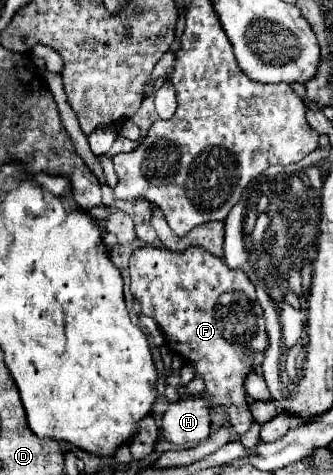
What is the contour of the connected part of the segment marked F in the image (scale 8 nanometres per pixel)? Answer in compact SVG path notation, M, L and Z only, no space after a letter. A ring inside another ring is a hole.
M142 247L132 251L130 257L130 289L136 301L140 301L142 313L152 317L162 333L166 335L166 343L172 353L178 353L196 367L196 375L200 375L206 383L206 391L214 403L214 409L224 409L230 417L230 425L238 435L244 435L250 425L250 409L246 403L244 377L252 369L252 359L258 351L266 351L266 327L262 307L256 299L256 289L250 283L248 275L238 269L228 269L226 263L200 247L190 247L186 253L174 253L170 249ZM222 293L234 293L234 305L220 305Z

